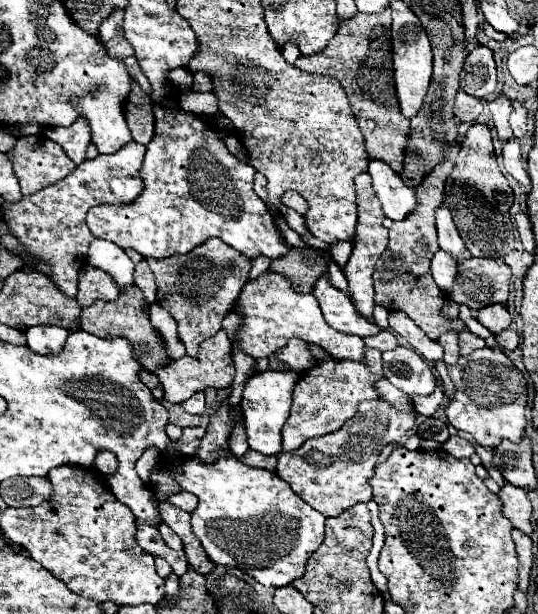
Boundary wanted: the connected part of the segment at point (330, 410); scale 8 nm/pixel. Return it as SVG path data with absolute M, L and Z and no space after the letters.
M310 344L310 350L312 354L316 354L318 360L324 358L324 362L308 370L294 388L294 402L292 402L290 418L286 420L282 428L282 452L296 450L308 438L336 432L346 420L350 420L356 414L356 408L362 400L374 400L380 396L376 394L376 378L384 376L380 350L366 348L364 362L354 362L354 360L332 362L330 358L326 358L328 354L316 344Z

